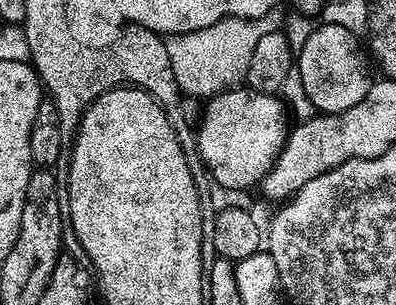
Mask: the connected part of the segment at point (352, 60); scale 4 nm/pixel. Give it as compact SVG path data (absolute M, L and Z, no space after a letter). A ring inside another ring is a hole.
M339 21L314 26L305 43L297 51L295 71L306 97L318 112L343 113L355 107L368 94L373 83L369 75L369 55L361 47L361 39Z

